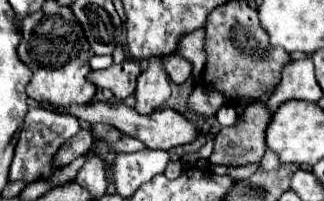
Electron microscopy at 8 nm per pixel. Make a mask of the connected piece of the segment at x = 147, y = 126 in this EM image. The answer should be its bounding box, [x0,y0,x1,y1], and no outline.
[64,102,196,150]

